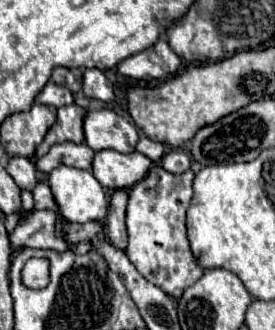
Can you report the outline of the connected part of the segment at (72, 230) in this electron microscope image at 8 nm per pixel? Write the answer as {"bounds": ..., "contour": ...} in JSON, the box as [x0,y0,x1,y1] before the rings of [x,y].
{"bounds":[60,222,102,246],"contour":[[[64,222],[60,238],[68,244],[68,246],[76,246],[78,242],[84,240],[92,240],[102,232],[102,224],[100,222],[86,222],[86,224],[72,224],[72,222]]]}

